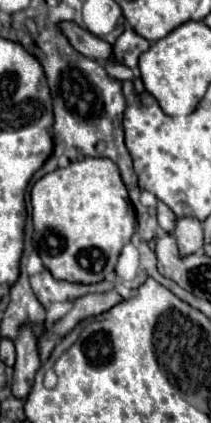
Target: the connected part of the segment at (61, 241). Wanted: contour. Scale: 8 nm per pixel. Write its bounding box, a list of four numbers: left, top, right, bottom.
[31,157,135,285]

